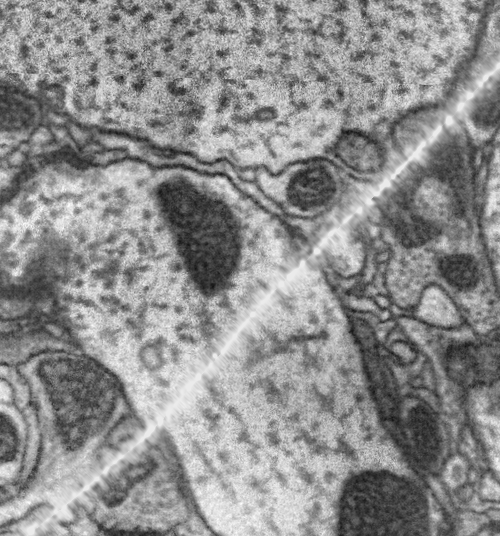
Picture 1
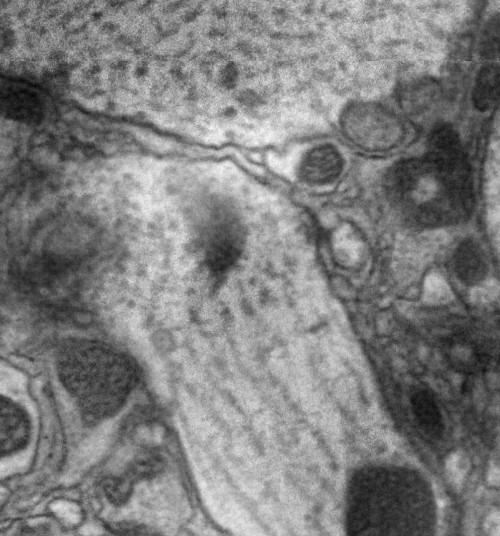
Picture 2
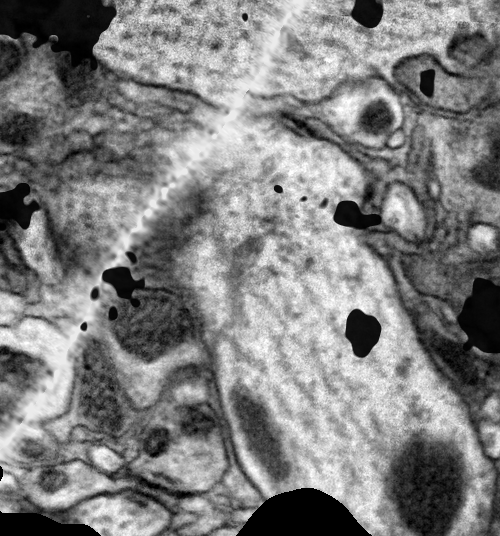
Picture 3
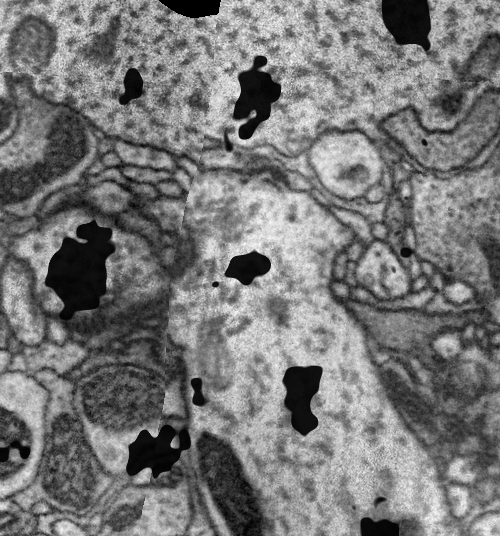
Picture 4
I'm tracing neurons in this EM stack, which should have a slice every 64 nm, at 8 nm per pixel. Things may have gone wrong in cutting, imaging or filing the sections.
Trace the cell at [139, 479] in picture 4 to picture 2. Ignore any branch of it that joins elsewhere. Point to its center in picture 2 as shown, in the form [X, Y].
[154, 435]

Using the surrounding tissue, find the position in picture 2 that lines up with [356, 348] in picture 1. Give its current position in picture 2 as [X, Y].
[357, 338]

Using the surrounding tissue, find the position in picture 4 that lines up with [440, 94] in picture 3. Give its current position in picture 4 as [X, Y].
[420, 151]

